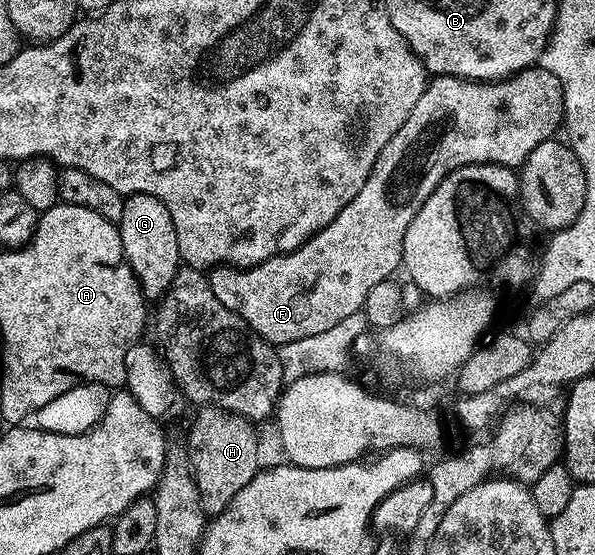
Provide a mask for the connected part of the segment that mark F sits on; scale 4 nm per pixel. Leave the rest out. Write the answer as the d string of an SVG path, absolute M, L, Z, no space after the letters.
M541 66L526 68L506 80L480 82L456 76L437 76L413 106L413 114L405 118L405 126L389 138L389 146L381 150L365 186L357 190L357 198L317 234L292 252L269 258L252 268L215 266L207 281L217 302L225 310L233 310L263 340L280 346L332 329L340 321L362 309L366 295L382 280L391 280L403 263L405 230L421 210L425 198L449 175L470 164L499 164L502 168L518 169L541 146L560 131L563 122L563 87L549 70Z

